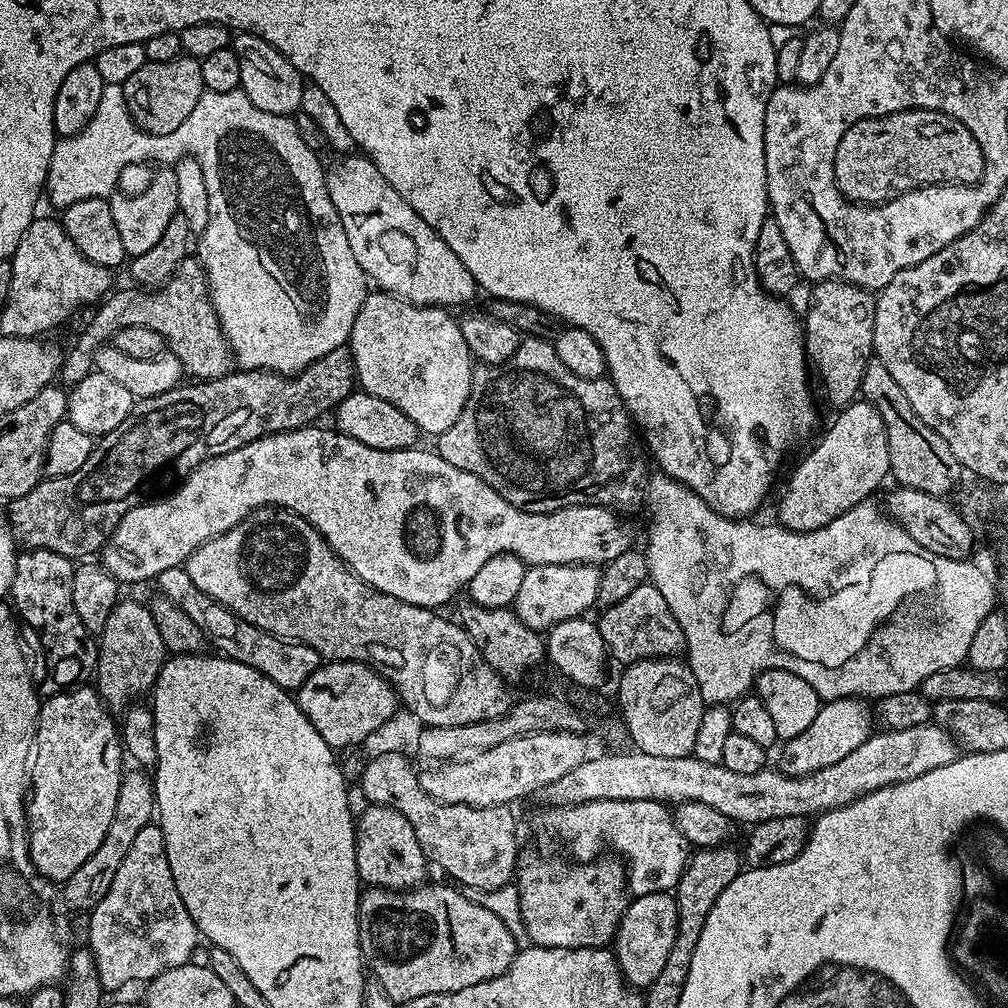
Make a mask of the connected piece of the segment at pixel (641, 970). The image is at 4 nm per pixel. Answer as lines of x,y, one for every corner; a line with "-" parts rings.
655,892
635,897
616,931
614,951
620,970
631,987
644,990
651,987
662,972
666,958
678,938
678,906
672,892

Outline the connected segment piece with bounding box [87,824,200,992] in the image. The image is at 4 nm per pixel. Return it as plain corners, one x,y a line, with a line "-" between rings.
159,825
143,827
118,866
106,897
91,911
87,945
95,954
99,982
106,992
134,980
147,982
167,969
189,963
199,942
197,926
174,884
164,835

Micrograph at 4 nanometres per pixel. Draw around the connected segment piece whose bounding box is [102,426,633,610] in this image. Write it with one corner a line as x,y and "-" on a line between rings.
320,426
275,432
238,450
204,460
179,481
175,490
130,509
103,546
104,568
124,586
140,584
143,580
155,581
162,570
181,567
190,554
210,538
226,534
226,530
238,526
238,522
257,509
269,506
287,508
306,518
310,526
323,534
325,542
336,551
337,558
374,590
433,610
443,609
443,604
450,603
459,592
461,595
474,574
478,574
490,558
500,554
514,554
529,566
603,566
633,547
627,526
616,517
619,515
613,509
583,504
553,512
527,512
506,502
506,498
502,498
498,490
486,486
482,478
458,470
458,466
450,466
450,462
435,450
427,452
424,446
374,450
374,446
362,446
362,442
342,431
316,427

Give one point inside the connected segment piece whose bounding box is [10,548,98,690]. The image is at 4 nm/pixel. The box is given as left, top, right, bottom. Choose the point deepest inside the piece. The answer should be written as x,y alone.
42,585

